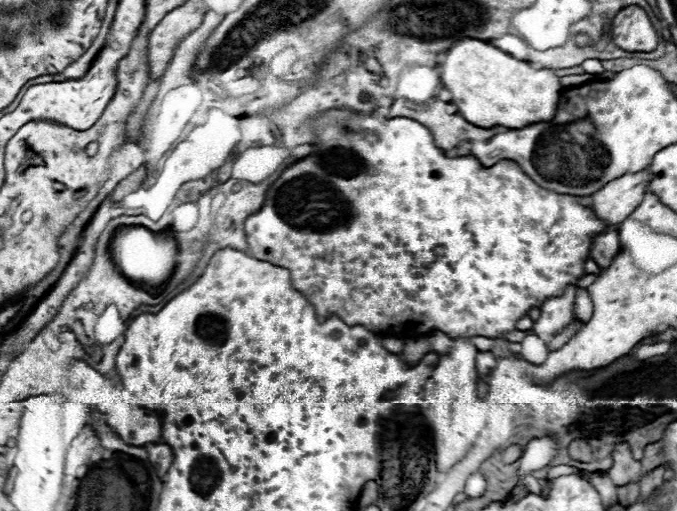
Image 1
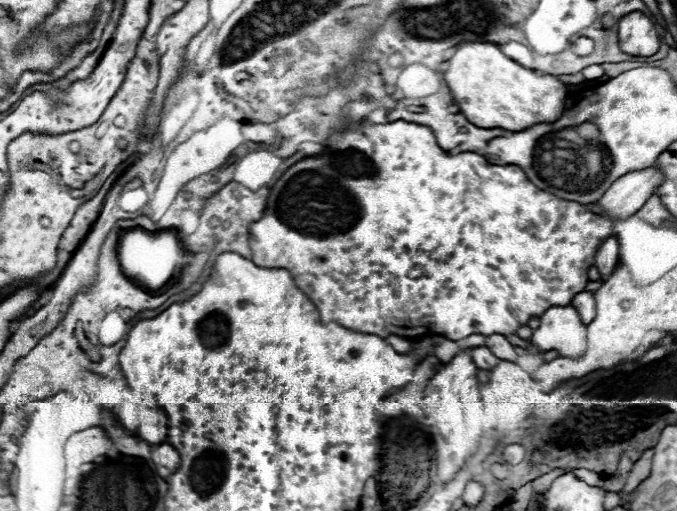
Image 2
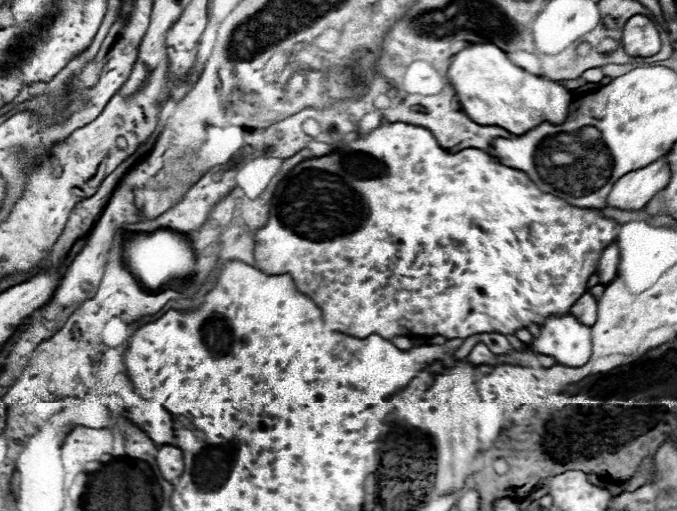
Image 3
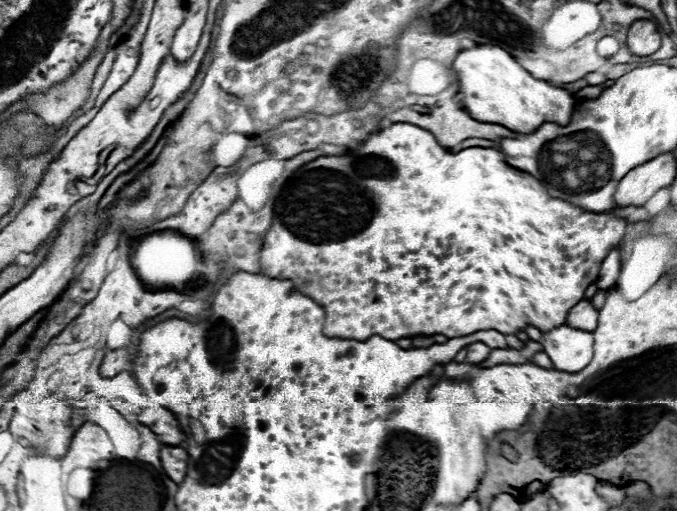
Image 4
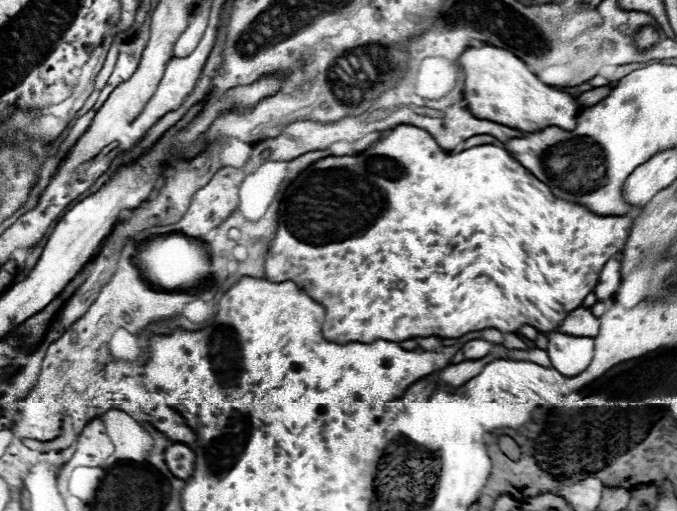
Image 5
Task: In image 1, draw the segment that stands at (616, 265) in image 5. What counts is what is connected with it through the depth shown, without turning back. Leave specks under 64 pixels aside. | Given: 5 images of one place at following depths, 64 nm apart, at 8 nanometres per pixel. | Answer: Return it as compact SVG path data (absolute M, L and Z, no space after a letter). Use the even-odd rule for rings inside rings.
M608 228L604 232L600 232L594 240L592 240L592 248L590 248L590 256L598 262L600 268L606 268L612 262L612 256L616 256L618 252L618 232Z

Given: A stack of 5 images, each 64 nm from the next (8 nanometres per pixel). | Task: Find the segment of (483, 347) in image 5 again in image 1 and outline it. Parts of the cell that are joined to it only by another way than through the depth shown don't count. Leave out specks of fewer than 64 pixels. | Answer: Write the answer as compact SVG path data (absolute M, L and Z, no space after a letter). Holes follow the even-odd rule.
M478 352L478 376L480 378L490 374L494 366L496 366L496 358L492 356L492 352Z

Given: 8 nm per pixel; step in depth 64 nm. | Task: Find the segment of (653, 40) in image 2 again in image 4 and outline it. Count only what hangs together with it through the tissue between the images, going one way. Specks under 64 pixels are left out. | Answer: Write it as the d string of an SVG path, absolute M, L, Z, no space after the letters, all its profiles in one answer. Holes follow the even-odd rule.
M636 20L626 34L628 50L636 56L650 56L660 48L660 34L650 20Z

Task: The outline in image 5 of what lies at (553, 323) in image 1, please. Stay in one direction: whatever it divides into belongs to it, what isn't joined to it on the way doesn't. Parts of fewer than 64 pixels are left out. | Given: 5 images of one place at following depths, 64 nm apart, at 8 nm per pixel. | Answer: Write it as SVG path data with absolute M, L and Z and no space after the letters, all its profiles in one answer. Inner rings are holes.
M550 332L548 334L548 348L546 348L552 366L564 376L576 376L588 368L594 354L594 338L588 336L570 336L564 332Z

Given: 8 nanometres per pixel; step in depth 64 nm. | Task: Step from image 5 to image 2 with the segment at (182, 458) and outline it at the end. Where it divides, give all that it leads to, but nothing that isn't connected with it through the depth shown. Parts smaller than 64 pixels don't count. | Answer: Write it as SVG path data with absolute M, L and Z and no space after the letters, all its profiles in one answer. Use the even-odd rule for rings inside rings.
M158 444L152 446L152 462L156 464L156 472L160 472L160 476L170 476L178 464L180 464L180 456L178 452L170 446L170 444Z

